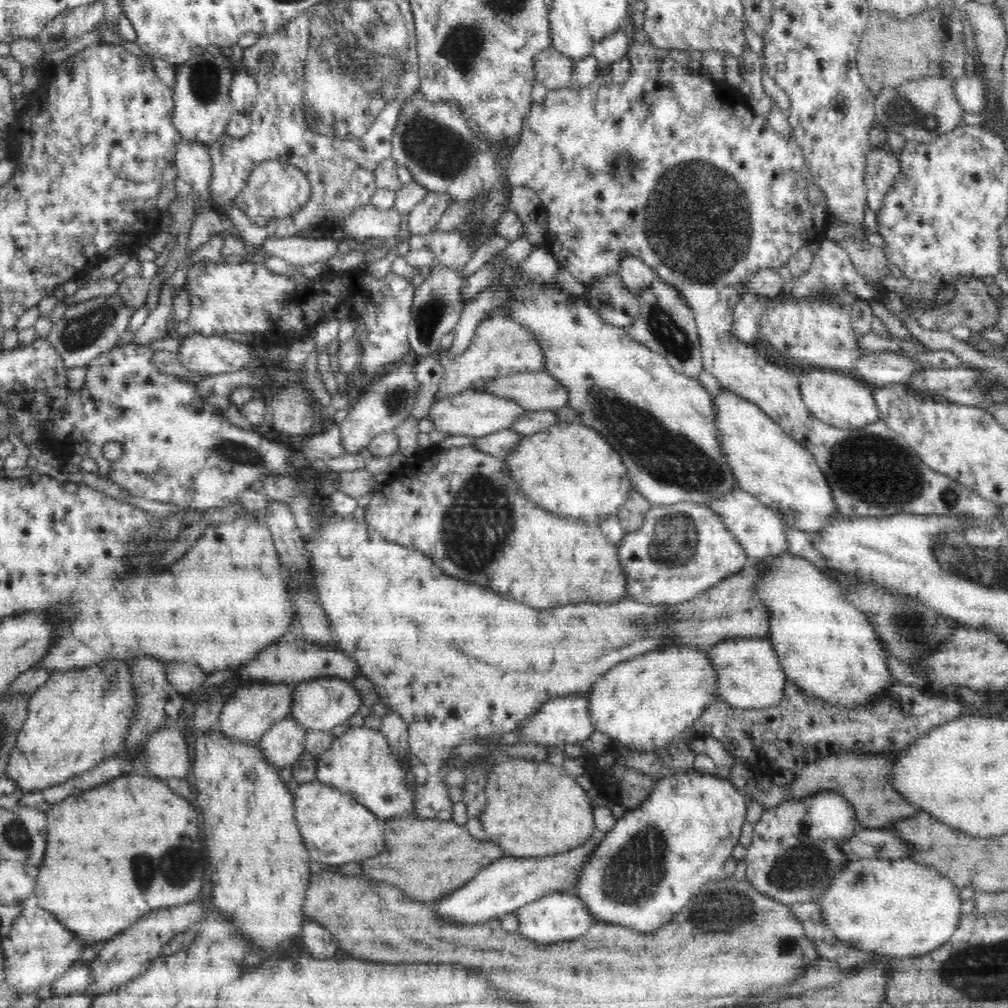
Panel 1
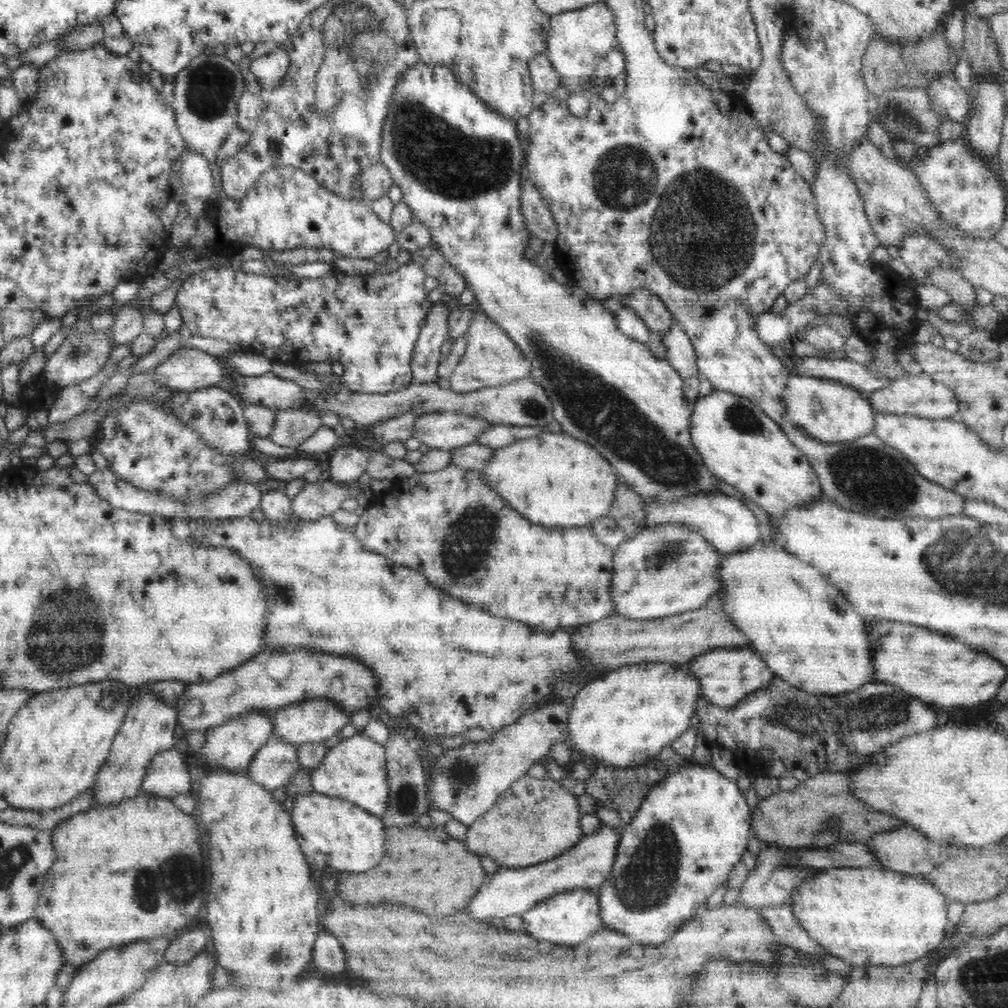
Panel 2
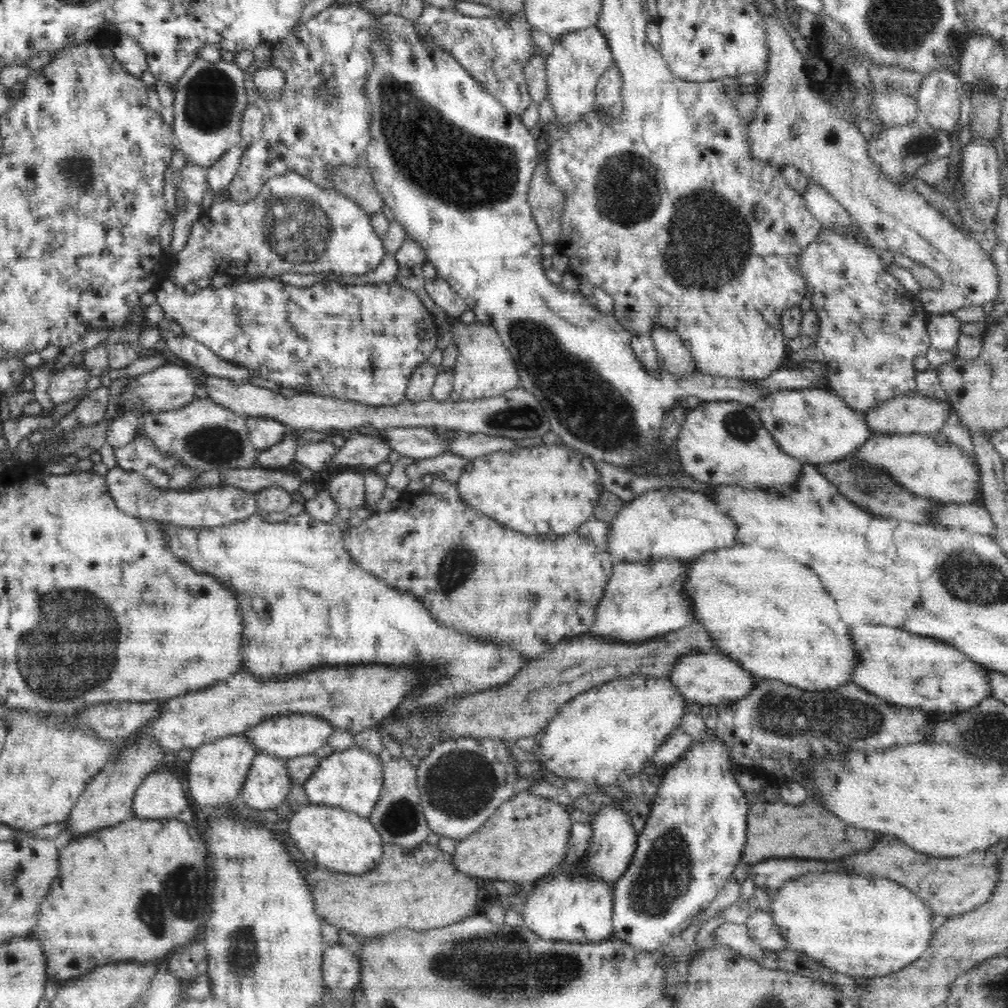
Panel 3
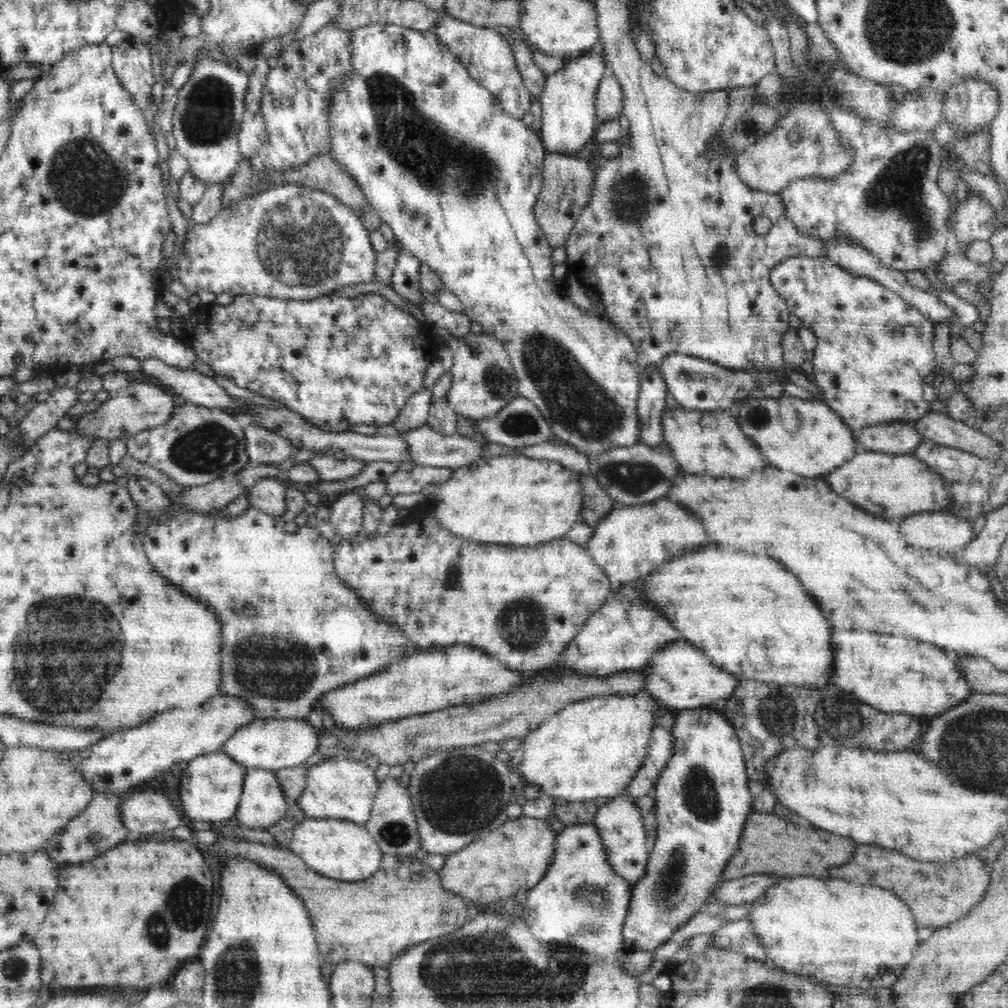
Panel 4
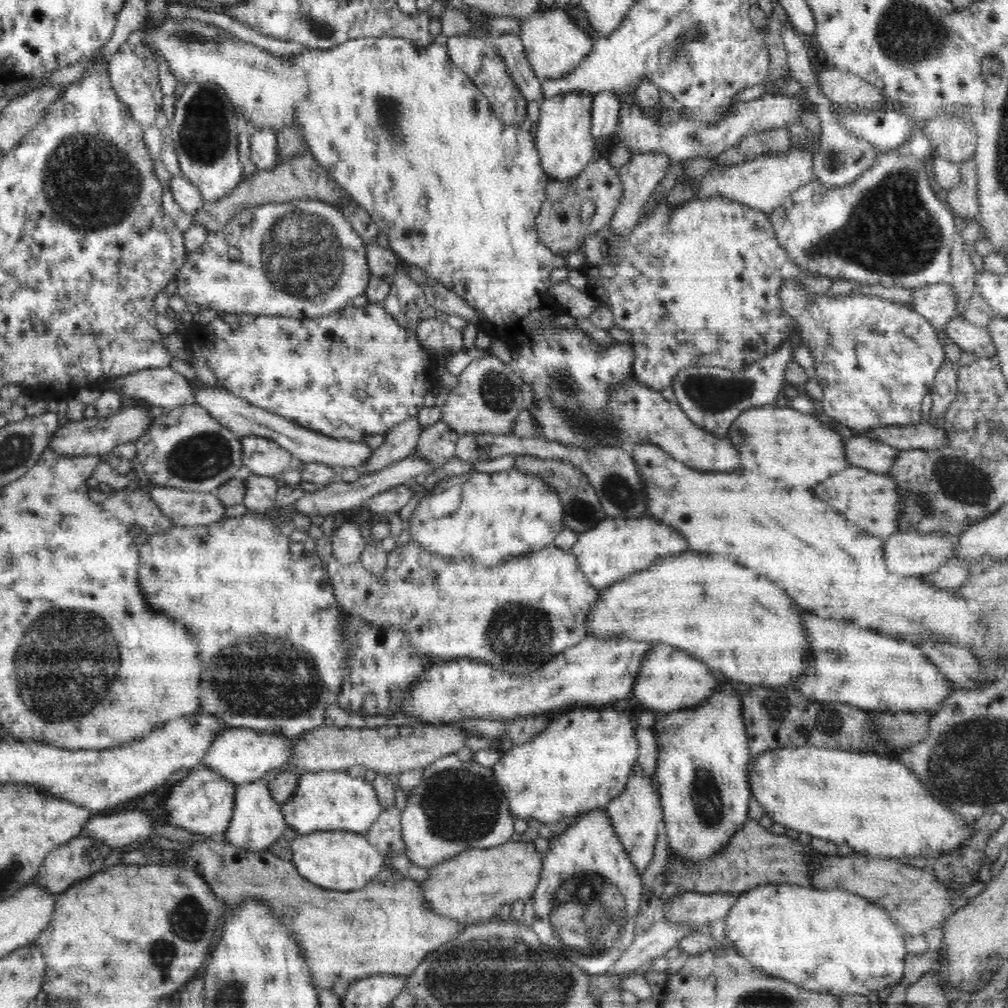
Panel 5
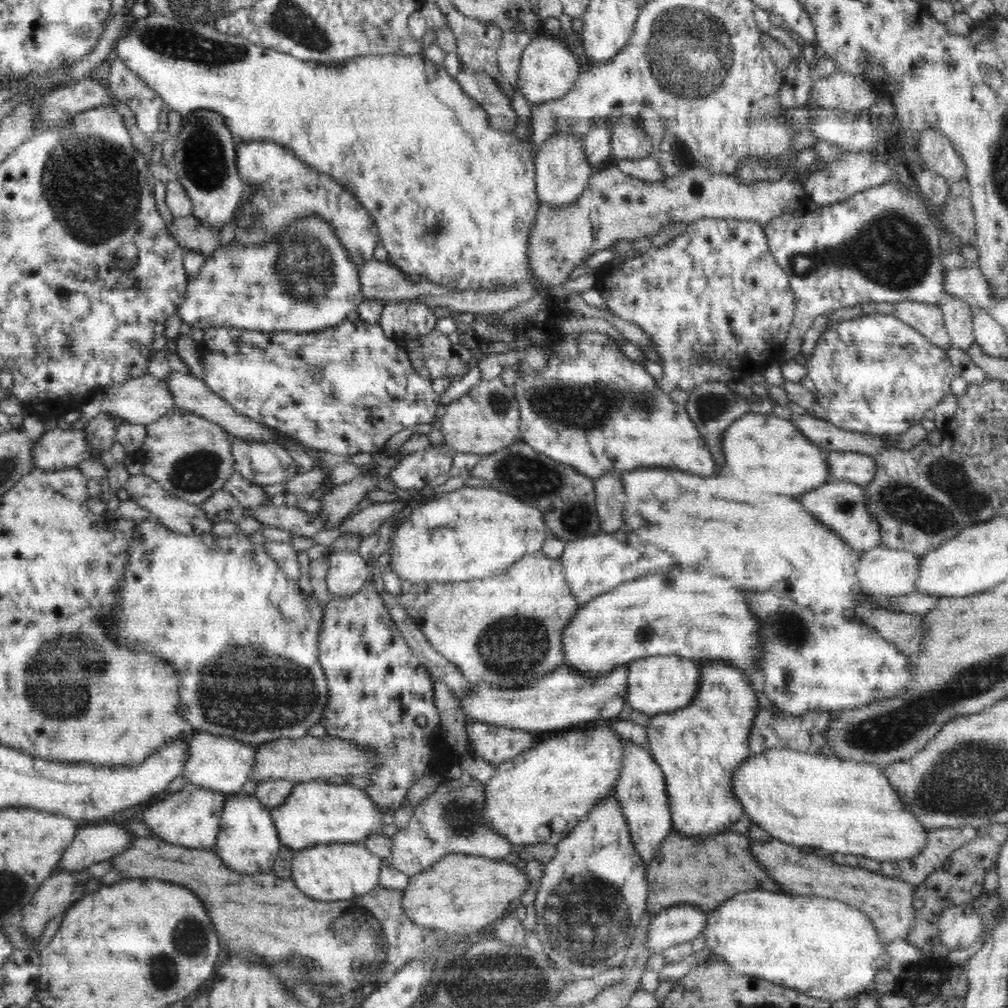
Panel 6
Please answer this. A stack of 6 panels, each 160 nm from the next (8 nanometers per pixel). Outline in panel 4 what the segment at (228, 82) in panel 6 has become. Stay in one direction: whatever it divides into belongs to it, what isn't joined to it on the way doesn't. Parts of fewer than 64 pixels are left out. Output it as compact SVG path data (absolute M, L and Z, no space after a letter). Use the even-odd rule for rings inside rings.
M372 24L354 30L351 44L354 71L346 75L347 80L344 83L334 88L332 104L330 104L332 112L330 112L328 133L331 137L332 159L338 161L342 169L360 185L370 206L378 213L382 222L386 222L392 228L394 242L437 272L445 288L458 296L460 302L464 304L465 313L471 321L478 322L484 333L494 335L504 345L518 379L519 394L530 399L538 407L557 438L573 446L576 451L589 456L600 456L612 448L638 443L640 417L638 417L637 400L640 374L634 343L607 316L596 317L583 310L569 297L562 297L553 284L556 280L552 274L553 248L546 240L544 231L533 213L536 199L542 190L542 162L547 153L542 146L541 138L538 138L533 129L522 119L502 110L494 102L492 93L470 77L468 70L451 53L451 50L430 30L421 32L394 24Z

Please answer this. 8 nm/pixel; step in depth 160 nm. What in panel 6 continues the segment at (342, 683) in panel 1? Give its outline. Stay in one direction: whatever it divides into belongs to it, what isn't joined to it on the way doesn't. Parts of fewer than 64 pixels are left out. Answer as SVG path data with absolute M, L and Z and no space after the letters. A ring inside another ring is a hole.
M196 731L188 743L189 756L186 765L182 768L182 776L187 784L204 789L214 789L226 795L238 793L242 786L250 780L254 763L257 758L254 745L225 736Z

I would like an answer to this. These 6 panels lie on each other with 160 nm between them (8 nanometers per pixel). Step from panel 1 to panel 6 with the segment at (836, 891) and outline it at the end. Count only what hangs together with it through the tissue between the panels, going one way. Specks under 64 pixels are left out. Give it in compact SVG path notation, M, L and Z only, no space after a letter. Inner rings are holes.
M754 889L742 891L740 894L735 894L734 898L727 899L726 902L720 903L713 911L708 914L706 920L706 928L702 930L706 940L706 947L711 949L710 955L719 956L720 960L712 962L724 962L739 976L760 977L766 981L772 982L778 986L784 986L795 989L809 995L812 998L820 998L830 1002L836 1002L849 997L860 996L866 994L872 989L875 982L875 977L882 972L888 972L887 959L889 952L886 951L887 944L882 942L874 923L870 921L870 917L866 913L860 911L858 907L848 905L842 901L830 898L805 897L802 895L790 895L786 892L775 893L774 891L764 889Z

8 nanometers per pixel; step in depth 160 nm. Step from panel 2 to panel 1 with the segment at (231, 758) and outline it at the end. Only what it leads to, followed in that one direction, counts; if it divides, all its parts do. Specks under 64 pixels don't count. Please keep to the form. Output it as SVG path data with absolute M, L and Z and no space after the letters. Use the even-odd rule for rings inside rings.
M254 681L236 689L221 711L219 730L230 737L248 743L258 743L262 735L277 721L290 715L292 692L295 686L286 683Z

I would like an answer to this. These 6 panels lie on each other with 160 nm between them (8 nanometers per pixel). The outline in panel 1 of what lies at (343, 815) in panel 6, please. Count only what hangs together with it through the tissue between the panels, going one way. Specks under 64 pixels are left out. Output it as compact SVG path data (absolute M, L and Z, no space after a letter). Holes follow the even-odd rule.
M350 726L340 737L335 737L332 746L316 760L316 780L354 796L377 817L388 820L411 813L416 786L410 783L412 776L400 765L378 729Z

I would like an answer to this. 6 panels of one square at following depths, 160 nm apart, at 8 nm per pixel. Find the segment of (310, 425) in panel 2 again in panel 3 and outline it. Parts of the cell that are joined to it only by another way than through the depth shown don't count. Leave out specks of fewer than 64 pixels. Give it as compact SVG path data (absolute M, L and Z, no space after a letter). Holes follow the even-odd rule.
M290 428L277 445L269 446L258 452L258 467L266 469L290 469L294 461L298 443L296 443L296 429Z

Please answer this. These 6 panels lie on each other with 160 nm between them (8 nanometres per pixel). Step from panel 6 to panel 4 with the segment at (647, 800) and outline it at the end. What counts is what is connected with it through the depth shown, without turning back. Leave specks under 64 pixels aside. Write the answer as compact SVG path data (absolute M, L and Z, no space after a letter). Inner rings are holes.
M621 793L614 797L611 802L601 806L596 811L593 820L605 846L607 861L613 868L613 872L631 883L640 880L646 872L649 855L644 824L640 819L639 809L636 807L635 801L636 798Z

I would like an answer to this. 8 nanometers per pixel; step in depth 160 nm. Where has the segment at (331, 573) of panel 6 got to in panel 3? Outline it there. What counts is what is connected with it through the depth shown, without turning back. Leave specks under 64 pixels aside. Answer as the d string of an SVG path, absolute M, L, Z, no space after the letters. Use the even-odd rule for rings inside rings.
M344 467L330 478L328 491L339 505L339 510L350 511L365 507L365 480L362 471Z

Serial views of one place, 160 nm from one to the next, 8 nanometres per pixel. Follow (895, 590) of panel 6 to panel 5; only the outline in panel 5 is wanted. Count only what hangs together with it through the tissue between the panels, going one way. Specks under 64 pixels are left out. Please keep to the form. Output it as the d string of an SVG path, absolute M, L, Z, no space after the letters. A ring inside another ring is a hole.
M898 530L885 539L886 569L902 577L928 576L944 566L952 558L952 554L956 553L958 538L959 536L943 536L938 532L918 533Z

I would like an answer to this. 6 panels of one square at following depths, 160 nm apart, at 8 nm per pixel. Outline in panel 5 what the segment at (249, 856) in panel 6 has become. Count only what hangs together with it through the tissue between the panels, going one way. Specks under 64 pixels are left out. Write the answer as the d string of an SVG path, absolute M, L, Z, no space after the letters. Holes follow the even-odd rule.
M260 780L239 784L234 792L234 810L228 830L223 834L225 841L246 851L263 851L271 847L286 830L281 804L274 800L268 785Z

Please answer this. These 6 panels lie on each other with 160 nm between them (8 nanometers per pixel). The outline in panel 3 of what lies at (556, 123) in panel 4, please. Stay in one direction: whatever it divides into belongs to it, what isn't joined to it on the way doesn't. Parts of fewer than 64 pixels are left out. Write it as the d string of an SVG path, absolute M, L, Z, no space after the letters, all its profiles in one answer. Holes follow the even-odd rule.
M588 26L584 30L558 38L544 60L547 71L547 98L554 105L554 121L558 125L571 125L580 122L585 114L596 112L594 90L602 74L614 63L609 43L597 26Z

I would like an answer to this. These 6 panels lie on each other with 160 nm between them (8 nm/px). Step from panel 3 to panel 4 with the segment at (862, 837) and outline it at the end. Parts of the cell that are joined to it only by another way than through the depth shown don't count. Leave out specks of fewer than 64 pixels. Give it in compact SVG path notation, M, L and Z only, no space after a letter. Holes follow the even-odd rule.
M752 810L746 819L736 854L722 870L722 880L742 878L749 874L764 873L780 879L812 876L828 879L833 866L843 865L854 858L857 843L814 825L800 826L776 813Z

